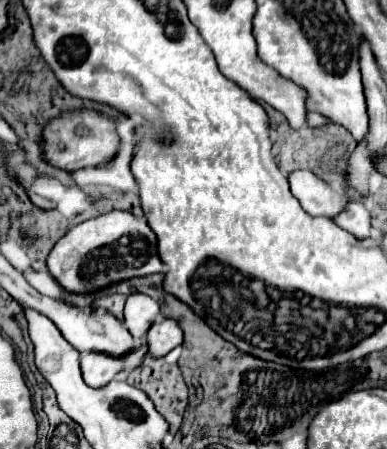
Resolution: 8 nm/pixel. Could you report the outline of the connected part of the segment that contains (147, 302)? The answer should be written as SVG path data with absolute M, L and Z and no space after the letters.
M133 293L127 297L125 327L135 339L145 337L145 333L157 321L157 317L159 317L159 305L151 297L143 293Z

